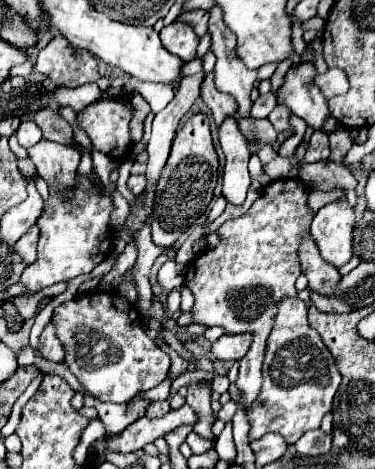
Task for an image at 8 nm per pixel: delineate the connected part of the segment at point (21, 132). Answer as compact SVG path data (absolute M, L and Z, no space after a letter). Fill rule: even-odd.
M28 120L28 122L20 124L20 128L18 128L18 144L20 146L30 148L40 140L42 140L42 130L38 128L38 124L34 120Z

